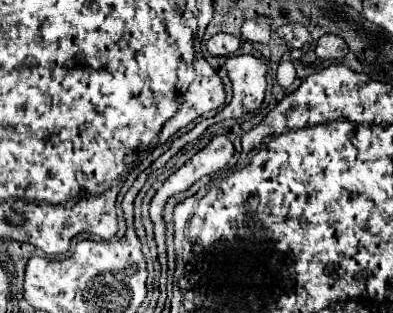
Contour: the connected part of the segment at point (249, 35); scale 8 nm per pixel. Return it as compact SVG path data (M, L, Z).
M254 18L242 24L242 40L272 46L272 30L268 18Z

